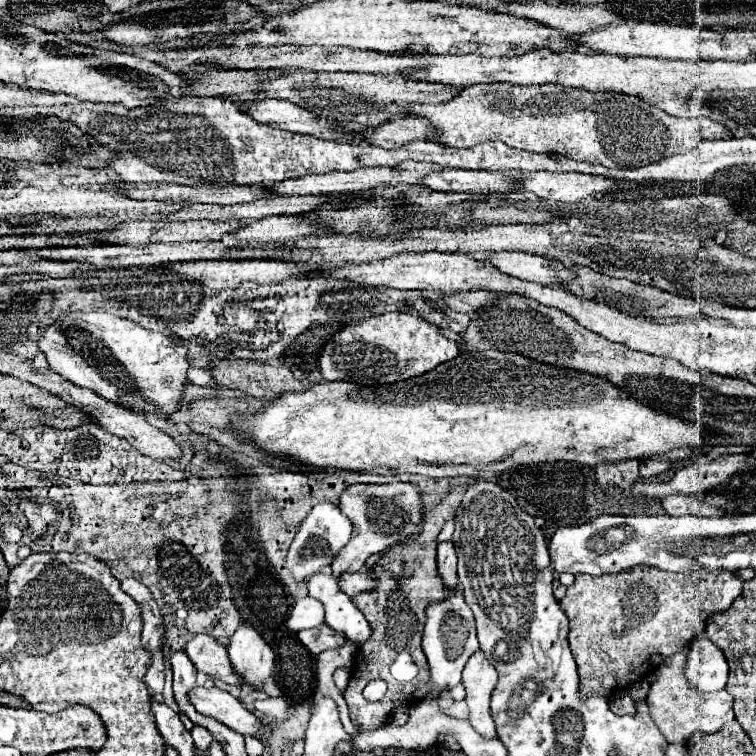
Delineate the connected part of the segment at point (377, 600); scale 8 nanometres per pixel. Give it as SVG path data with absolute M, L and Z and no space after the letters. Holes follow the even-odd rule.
M458 486L456 490L446 494L436 508L424 512L422 532L416 534L412 540L406 540L404 544L392 546L386 556L378 560L374 568L378 574L378 588L352 598L352 602L358 606L358 610L364 614L364 618L372 624L374 630L372 638L360 646L360 652L356 656L358 662L354 664L350 684L344 692L354 726L364 726L364 730L376 730L388 722L388 714L392 712L392 708L412 706L428 696L430 670L422 652L426 606L430 602L438 602L446 594L442 580L436 574L434 540L440 534L444 522L454 518L462 502L464 490L466 486ZM370 680L384 680L388 684L386 696L378 702L368 702L362 696L362 690Z

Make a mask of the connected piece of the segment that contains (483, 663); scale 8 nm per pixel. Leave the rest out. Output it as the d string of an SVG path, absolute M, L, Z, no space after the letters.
M478 650L466 664L462 672L462 686L466 688L466 704L470 710L470 724L472 728L486 736L494 738L496 736L496 726L490 716L490 696L492 690L496 688L498 682L498 672L494 666L488 664L484 654Z

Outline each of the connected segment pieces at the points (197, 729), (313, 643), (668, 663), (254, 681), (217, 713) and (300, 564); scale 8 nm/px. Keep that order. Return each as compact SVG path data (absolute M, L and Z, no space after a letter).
M194 726L192 728L192 738L194 738L198 750L206 750L212 744L212 734L202 726Z
M322 624L322 626L316 626L316 628L310 628L310 630L302 630L298 632L298 638L300 642L312 652L312 654L320 654L324 650L330 650L330 648L340 648L344 644L344 634L332 630L330 626Z
M682 648L678 654L664 658L664 662L656 668L658 680L650 686L650 692L646 698L654 722L658 724L664 738L668 738L668 742L672 742L672 744L686 744L690 740L690 736L698 730L700 700L698 700L698 694L690 688L690 684L686 684L686 678L682 674L684 666L686 666L686 656L688 656L688 648Z
M242 624L234 632L228 644L228 656L234 670L254 688L262 688L270 680L274 650L250 624Z
M194 688L190 692L190 702L196 706L200 714L212 716L218 722L226 724L234 732L242 736L254 736L254 738L268 738L270 728L264 720L260 720L254 712L246 710L238 698L232 694L220 690L220 688Z
M322 502L312 508L308 518L300 524L292 546L286 556L286 566L294 574L296 580L306 580L306 576L320 572L322 566L332 564L334 556L344 548L344 544L350 540L352 534L352 522L340 512L340 508L332 502Z

